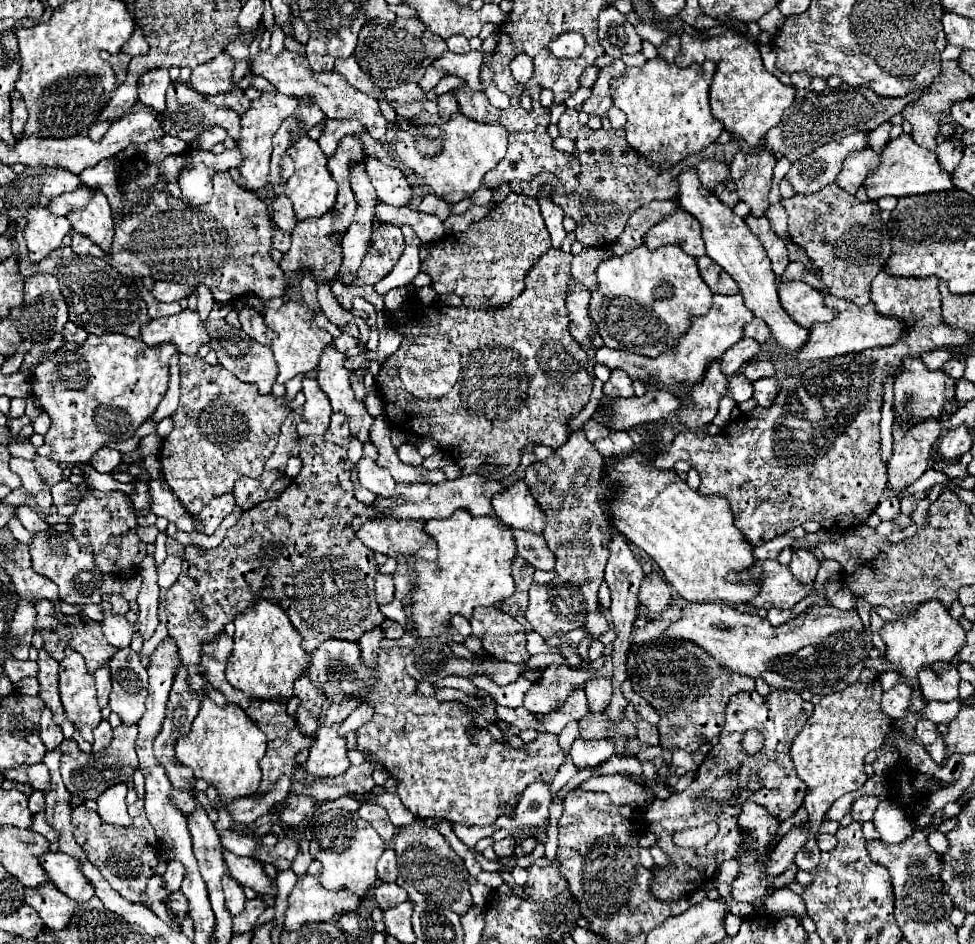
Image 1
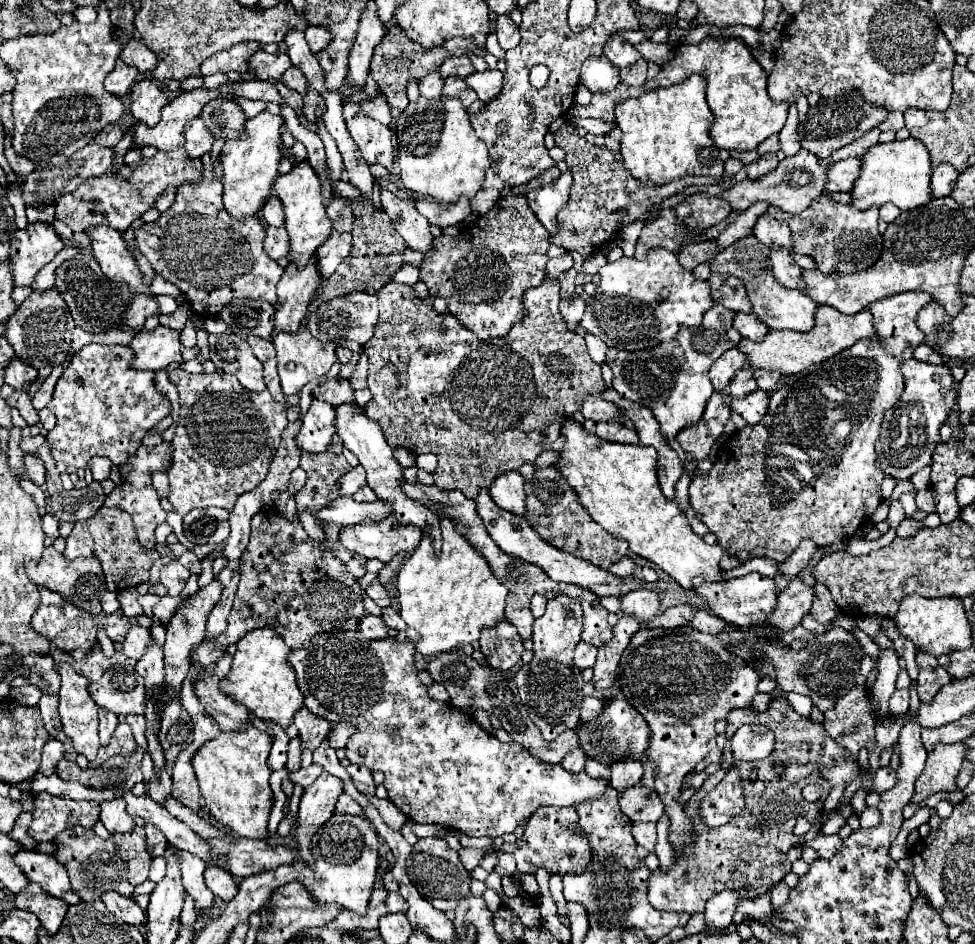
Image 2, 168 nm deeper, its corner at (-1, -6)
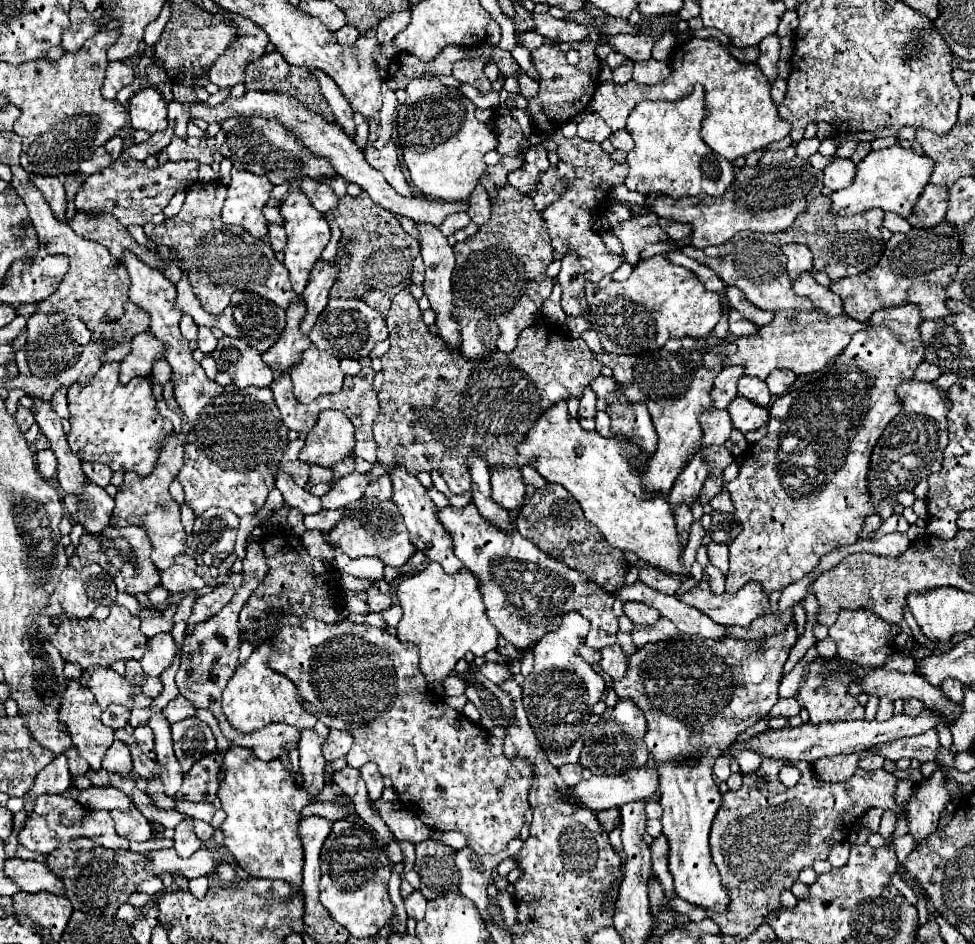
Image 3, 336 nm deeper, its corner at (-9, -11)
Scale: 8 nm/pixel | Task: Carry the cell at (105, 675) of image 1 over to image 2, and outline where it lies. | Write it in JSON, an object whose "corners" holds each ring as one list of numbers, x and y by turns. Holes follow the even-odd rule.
{"corners":[[100,708,100,744,102,744,102,746,110,744,116,726,118,726,118,718,116,718,116,714,106,712,104,708]]}

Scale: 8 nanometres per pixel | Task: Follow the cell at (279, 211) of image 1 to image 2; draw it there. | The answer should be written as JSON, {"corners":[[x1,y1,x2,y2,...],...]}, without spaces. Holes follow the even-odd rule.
{"corners":[[270,196,270,198,264,202,262,220,264,220,266,224,272,224,272,226,282,226,282,224,284,224,284,208,278,204,278,200,276,200,274,196]]}

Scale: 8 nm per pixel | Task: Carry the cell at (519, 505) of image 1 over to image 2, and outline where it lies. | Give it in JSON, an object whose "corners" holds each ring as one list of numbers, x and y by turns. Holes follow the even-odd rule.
{"corners":[[504,472,492,482,488,492,500,508,516,512,516,516,524,516,524,478,518,472]]}

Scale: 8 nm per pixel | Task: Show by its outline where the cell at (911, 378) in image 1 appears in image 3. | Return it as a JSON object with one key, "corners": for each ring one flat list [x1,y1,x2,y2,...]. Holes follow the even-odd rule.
{"corners":[[908,379,898,385,896,393,902,401,902,411,888,423,872,453,870,491,874,493,874,505,894,493,912,491,922,479,938,473,942,465,942,451,948,445,946,413,950,409,950,401,946,391,942,391,934,381]]}

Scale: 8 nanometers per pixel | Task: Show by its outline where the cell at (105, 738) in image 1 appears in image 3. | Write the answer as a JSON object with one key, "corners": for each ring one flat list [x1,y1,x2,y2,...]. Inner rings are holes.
{"corners":[[136,727,134,729,134,739,138,743,138,747,142,749,142,753,154,757,154,735,150,731,150,727]]}

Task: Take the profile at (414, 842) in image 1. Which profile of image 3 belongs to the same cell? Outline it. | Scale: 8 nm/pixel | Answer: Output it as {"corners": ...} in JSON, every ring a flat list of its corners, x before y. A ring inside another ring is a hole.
{"corners":[[428,839,416,845,416,865,420,875,420,893,426,899,442,897,444,893,456,893,460,871,454,863,456,849,440,841]]}

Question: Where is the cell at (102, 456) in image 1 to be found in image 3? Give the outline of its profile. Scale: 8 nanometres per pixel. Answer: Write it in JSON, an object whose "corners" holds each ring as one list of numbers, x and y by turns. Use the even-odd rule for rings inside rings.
{"corners":[[82,463,82,471,86,473,88,481,106,487,112,479,112,469,108,465,100,465,100,463]]}

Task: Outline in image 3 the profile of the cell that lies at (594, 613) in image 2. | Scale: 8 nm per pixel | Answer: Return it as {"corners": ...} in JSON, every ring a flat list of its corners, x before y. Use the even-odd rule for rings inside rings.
{"corners":[[468,503,466,507,444,507,436,513,440,523,454,541,456,557,476,573,476,579,482,583,482,595,486,605,488,619,496,625,500,635,528,651,536,645,536,641,546,633,558,627,560,617,570,611,582,611,584,617,590,621,590,633,586,636,586,645,600,651,606,645,616,643,618,633,618,617,612,611,612,595,594,585,580,575,578,571,570,569,562,561,556,561,544,555,532,541,520,537,520,533,506,535,500,529,494,529,480,517,476,505]]}

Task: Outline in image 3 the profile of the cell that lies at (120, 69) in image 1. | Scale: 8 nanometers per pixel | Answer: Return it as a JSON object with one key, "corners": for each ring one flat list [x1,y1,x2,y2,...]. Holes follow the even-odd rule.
{"corners":[[114,61,108,65,106,69,106,79,102,85,102,93,106,99,114,99,118,95,118,91,126,85,130,85,134,81,134,71,122,63,122,61]]}

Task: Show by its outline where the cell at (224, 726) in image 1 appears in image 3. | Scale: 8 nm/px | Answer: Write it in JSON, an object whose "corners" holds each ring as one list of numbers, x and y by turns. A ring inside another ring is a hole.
{"corners":[[230,747,224,753,222,771,224,771,224,777,218,787,218,799,222,803,222,809,226,811,226,821,220,827,224,833,224,845,234,855,238,867,242,867,248,875,266,877,266,879,282,879,282,881,292,883,292,891,296,891,302,885,302,841,298,837,300,811,308,803,336,800,343,791,333,783,331,788,324,787,320,794,314,797,294,783,292,773,288,773,280,765,280,759,270,761,270,763,260,761,250,749,242,749,242,747]]}

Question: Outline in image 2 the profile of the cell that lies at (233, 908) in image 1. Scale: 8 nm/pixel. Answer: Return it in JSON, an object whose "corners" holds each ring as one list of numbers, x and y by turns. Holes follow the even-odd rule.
{"corners":[[208,866,204,872,204,878,206,878,208,888,214,892,214,896,218,896,222,900,232,900,238,892,234,878,228,876,228,872,224,872,218,866]]}

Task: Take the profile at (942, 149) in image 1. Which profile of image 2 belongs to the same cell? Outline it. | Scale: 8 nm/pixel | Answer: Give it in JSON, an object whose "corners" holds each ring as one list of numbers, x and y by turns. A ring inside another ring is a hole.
{"corners":[[940,164,934,168,930,178,930,196,932,198,944,198,950,196,954,184,956,184,958,172,952,168,952,164]]}

